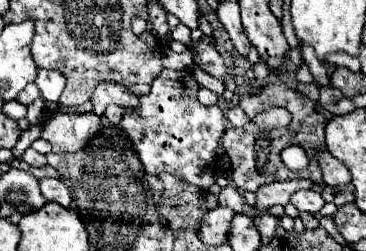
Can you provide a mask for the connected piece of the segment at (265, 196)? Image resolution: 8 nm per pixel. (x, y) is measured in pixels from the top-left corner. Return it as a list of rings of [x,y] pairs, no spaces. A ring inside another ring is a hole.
[[[292,179],[292,181],[274,181],[268,185],[262,185],[256,191],[256,205],[254,209],[266,211],[272,205],[288,205],[290,197],[298,189],[312,189],[314,183],[306,179]]]

